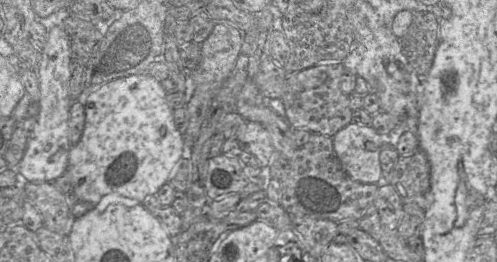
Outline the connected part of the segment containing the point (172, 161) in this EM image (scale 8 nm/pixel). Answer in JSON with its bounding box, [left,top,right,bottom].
[66,73,184,206]

